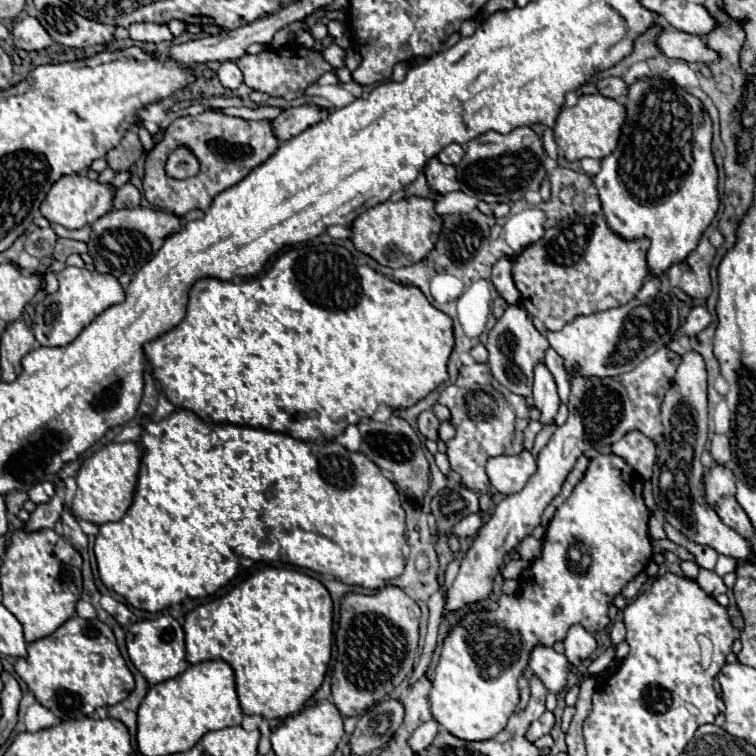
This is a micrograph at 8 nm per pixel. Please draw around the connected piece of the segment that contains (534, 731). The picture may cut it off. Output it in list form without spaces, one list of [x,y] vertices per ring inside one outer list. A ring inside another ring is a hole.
[[[544,711],[544,715],[530,725],[530,729],[528,729],[528,733],[526,733],[528,741],[536,741],[536,739],[540,739],[542,735],[550,733],[552,727],[554,727],[554,721],[556,721],[556,719],[554,719],[554,713],[552,713],[552,711]]]

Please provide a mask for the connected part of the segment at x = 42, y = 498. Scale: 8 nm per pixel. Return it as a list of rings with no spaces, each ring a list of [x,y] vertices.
[[[48,481],[47,491],[46,482],[42,483],[42,485],[38,483],[38,485],[34,485],[34,487],[28,491],[28,495],[30,495],[30,499],[32,499],[36,505],[40,505],[40,503],[46,503],[46,501],[50,501],[50,499],[55,495],[55,487],[51,482]]]

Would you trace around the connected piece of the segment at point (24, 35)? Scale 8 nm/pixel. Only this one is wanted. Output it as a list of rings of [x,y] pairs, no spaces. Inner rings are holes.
[[[24,17],[14,23],[12,29],[14,45],[24,51],[40,51],[52,45],[50,35],[44,31],[44,27],[38,23],[36,17]]]

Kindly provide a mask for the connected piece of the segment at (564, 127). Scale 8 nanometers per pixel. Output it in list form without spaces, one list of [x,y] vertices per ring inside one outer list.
[[[582,95],[574,107],[560,111],[554,127],[554,141],[568,161],[578,161],[584,157],[604,159],[616,149],[624,115],[624,105],[614,99],[602,95]]]

